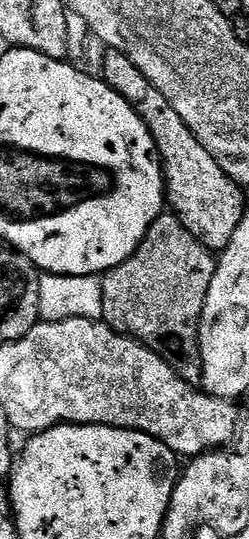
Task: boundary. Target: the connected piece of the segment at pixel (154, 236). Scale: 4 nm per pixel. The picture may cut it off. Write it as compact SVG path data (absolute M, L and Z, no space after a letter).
M160 214L133 256L102 275L102 321L157 352L181 380L199 386L203 381L199 325L216 261L216 255L196 240L176 214Z

